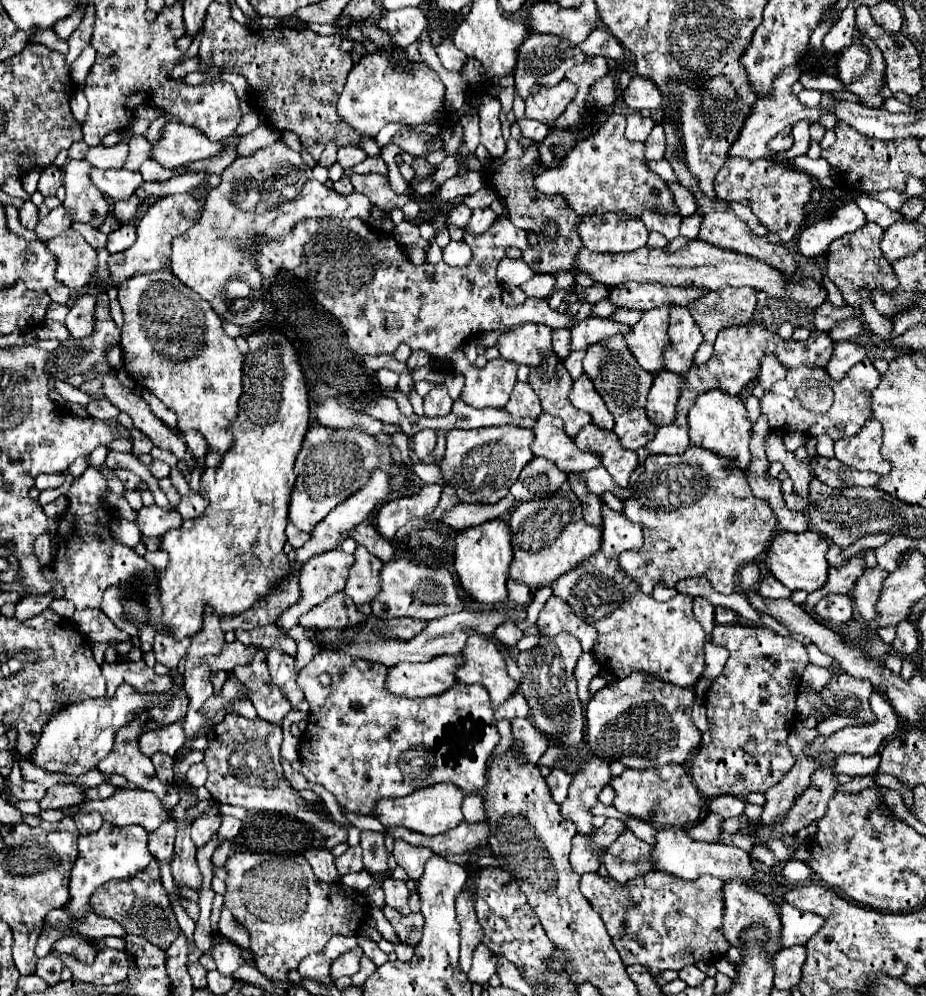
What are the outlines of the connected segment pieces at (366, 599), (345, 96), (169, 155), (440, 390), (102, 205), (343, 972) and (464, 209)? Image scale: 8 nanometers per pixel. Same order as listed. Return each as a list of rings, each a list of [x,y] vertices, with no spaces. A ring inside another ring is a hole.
[[[362,546],[356,548],[354,558],[356,558],[356,562],[354,562],[352,570],[350,570],[350,576],[348,576],[344,592],[360,608],[364,604],[370,604],[376,598],[376,594],[380,592],[382,560],[372,556]]]
[[[380,52],[366,54],[358,64],[354,64],[338,100],[338,114],[352,128],[366,132],[368,136],[376,136],[382,126],[392,122],[422,124],[428,120],[448,118],[444,110],[444,86],[432,68],[414,64],[414,74],[402,76],[390,68],[388,56]]]
[[[166,124],[162,128],[162,136],[152,144],[150,160],[156,160],[160,166],[174,170],[186,162],[196,162],[202,158],[210,158],[220,152],[228,142],[234,146],[240,138],[230,136],[222,142],[210,142],[200,130],[186,124]]]
[[[444,384],[435,385],[423,398],[426,416],[446,416],[452,410],[452,400]]]
[[[70,160],[64,168],[66,200],[64,208],[72,214],[72,222],[86,222],[98,228],[110,212],[110,204],[102,192],[98,192],[90,178],[90,164],[86,160]]]
[[[356,946],[354,950],[348,950],[346,954],[342,954],[334,964],[332,964],[332,980],[338,980],[340,976],[352,976],[354,972],[358,972],[358,960],[362,956],[362,950]]]
[[[456,206],[452,212],[448,212],[446,216],[446,224],[448,226],[458,226],[458,228],[464,228],[468,224],[472,216],[472,210],[468,206]]]

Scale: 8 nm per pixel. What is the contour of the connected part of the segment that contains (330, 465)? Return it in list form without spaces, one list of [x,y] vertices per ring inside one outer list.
[[[312,420],[294,464],[296,488],[292,488],[292,500],[288,504],[290,522],[304,532],[310,532],[332,508],[364,488],[364,484],[368,484],[368,476],[372,476],[376,468],[382,472],[392,468],[388,446],[380,444],[376,436],[366,434],[362,428],[338,430],[326,428],[318,420]]]

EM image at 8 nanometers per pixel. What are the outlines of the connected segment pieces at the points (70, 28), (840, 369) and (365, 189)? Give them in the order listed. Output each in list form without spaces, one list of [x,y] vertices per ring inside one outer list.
[[[76,10],[72,16],[68,16],[68,18],[60,20],[60,24],[56,24],[56,28],[52,28],[52,30],[56,32],[56,36],[58,36],[58,38],[68,40],[68,38],[70,38],[70,34],[78,28],[80,20],[82,20],[82,10]]]
[[[836,342],[834,344],[834,352],[832,352],[832,360],[828,360],[826,364],[826,372],[834,378],[834,380],[842,380],[846,376],[846,372],[860,360],[866,358],[866,350],[856,344],[856,342]]]
[[[352,174],[352,184],[354,184],[354,190],[368,196],[372,204],[376,204],[378,208],[390,212],[392,208],[402,208],[410,196],[398,196],[392,192],[390,184],[388,184],[388,178],[386,176],[380,176],[380,174]]]

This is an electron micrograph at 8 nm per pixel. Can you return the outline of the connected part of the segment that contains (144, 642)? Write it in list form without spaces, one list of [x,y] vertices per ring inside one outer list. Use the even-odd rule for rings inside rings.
[[[146,624],[138,630],[138,636],[140,636],[140,650],[142,652],[150,652],[152,650],[152,640],[156,636],[156,626],[154,624]]]

